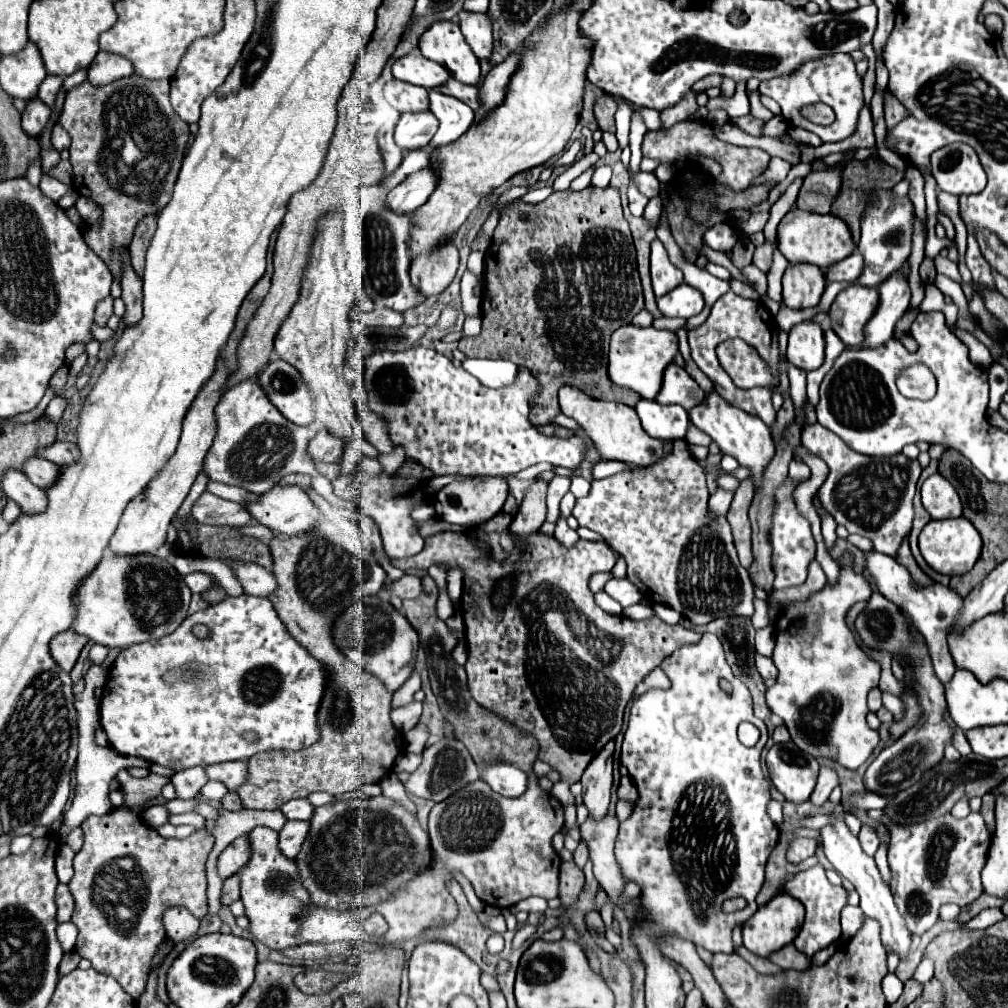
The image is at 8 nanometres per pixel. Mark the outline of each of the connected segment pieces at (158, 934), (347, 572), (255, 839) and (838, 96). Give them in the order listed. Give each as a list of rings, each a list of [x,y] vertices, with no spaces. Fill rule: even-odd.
[[[123,769],[121,773],[117,773],[115,779],[119,783],[119,791],[123,793],[123,805],[111,809],[105,815],[89,815],[81,823],[85,843],[75,855],[75,875],[69,881],[69,889],[75,899],[71,921],[79,929],[75,951],[81,957],[89,959],[95,971],[111,975],[115,981],[119,981],[125,993],[137,1001],[145,993],[151,961],[165,939],[163,913],[169,907],[185,907],[197,919],[203,919],[207,915],[205,861],[209,851],[213,849],[215,839],[207,829],[195,831],[187,839],[165,839],[157,833],[157,829],[143,821],[143,811],[147,809],[147,803],[161,797],[161,789],[165,783],[169,783],[169,777],[149,773],[147,777],[137,779]]]
[[[325,519],[321,525],[317,525],[317,529],[313,529],[313,533],[305,533],[305,537],[285,537],[285,539],[283,539],[283,537],[277,537],[277,533],[275,533],[275,539],[269,543],[269,547],[273,547],[273,575],[277,577],[277,583],[279,583],[277,593],[273,593],[273,597],[269,597],[269,599],[271,599],[271,603],[273,603],[273,607],[275,607],[279,619],[285,623],[287,631],[295,637],[295,641],[297,641],[301,647],[309,649],[309,653],[313,653],[313,657],[315,657],[321,665],[325,665],[325,669],[327,669],[327,683],[325,683],[325,693],[323,693],[323,699],[321,699],[321,705],[319,705],[319,711],[317,711],[319,735],[321,735],[317,743],[313,743],[313,745],[309,745],[309,747],[305,747],[305,749],[299,749],[299,751],[287,751],[287,749],[265,751],[265,753],[257,753],[257,757],[251,757],[251,759],[249,759],[249,779],[247,779],[247,783],[241,785],[241,789],[237,791],[239,797],[241,797],[243,807],[247,807],[247,809],[281,809],[287,801],[297,799],[297,797],[309,797],[309,793],[313,793],[313,791],[327,791],[327,793],[331,793],[331,795],[341,795],[341,793],[347,793],[347,791],[355,791],[355,789],[359,789],[359,787],[365,785],[365,783],[379,783],[379,781],[391,771],[391,767],[393,767],[393,763],[395,763],[395,757],[403,751],[403,737],[401,737],[401,733],[393,727],[391,717],[389,717],[389,715],[391,715],[391,695],[389,695],[389,691],[383,689],[383,685],[381,685],[381,691],[371,691],[371,693],[365,691],[365,689],[367,689],[367,683],[369,683],[369,675],[367,675],[361,667],[353,665],[353,661],[349,661],[349,659],[337,649],[337,645],[335,645],[335,641],[333,641],[333,625],[337,623],[337,617],[339,617],[347,607],[355,605],[357,595],[363,593],[363,585],[365,585],[367,577],[369,577],[369,571],[365,569],[365,561],[367,561],[367,559],[373,559],[373,555],[371,555],[369,549],[365,549],[363,545],[359,545],[357,549],[351,549],[351,551],[349,551],[347,547],[343,547],[341,543],[339,543],[339,547],[337,547],[337,537],[333,537],[333,525],[331,525],[327,519]]]
[[[255,827],[249,841],[253,855],[241,871],[241,901],[253,937],[277,951],[303,943],[333,943],[333,909],[311,903],[295,859],[283,857],[279,849],[279,833],[269,827]]]
[[[845,53],[825,55],[817,61],[809,61],[809,65],[797,69],[793,77],[777,77],[773,81],[765,81],[759,85],[759,93],[769,95],[781,105],[781,113],[791,127],[803,127],[819,135],[825,143],[837,143],[851,137],[857,129],[859,111],[863,109],[863,79],[857,75],[851,55]],[[813,103],[827,103],[831,109],[835,109],[835,121],[831,125],[815,125],[809,119],[805,119],[801,115],[801,109]]]

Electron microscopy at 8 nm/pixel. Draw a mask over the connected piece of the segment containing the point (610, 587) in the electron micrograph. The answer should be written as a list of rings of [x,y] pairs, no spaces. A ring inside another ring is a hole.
[[[609,579],[605,593],[621,603],[621,607],[631,607],[641,601],[641,593],[627,579]]]

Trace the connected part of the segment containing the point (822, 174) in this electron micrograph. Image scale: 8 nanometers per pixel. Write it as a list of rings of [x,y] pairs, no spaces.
[[[833,169],[809,173],[803,181],[795,207],[803,211],[829,213],[833,197],[837,195],[837,185],[841,185],[841,181],[837,181],[837,173],[833,173]]]

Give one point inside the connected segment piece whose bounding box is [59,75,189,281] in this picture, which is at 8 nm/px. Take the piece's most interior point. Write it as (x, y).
(127, 143)

